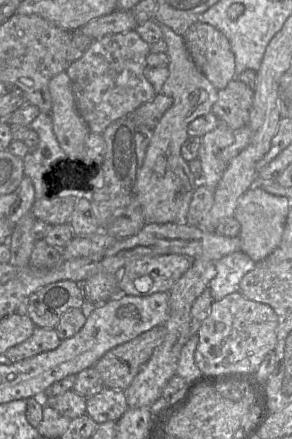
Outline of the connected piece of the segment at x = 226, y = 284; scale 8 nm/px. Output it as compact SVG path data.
M242 251L216 260L216 275L208 285L213 300L219 301L228 294L239 292L241 279L255 267L255 264L256 262Z

